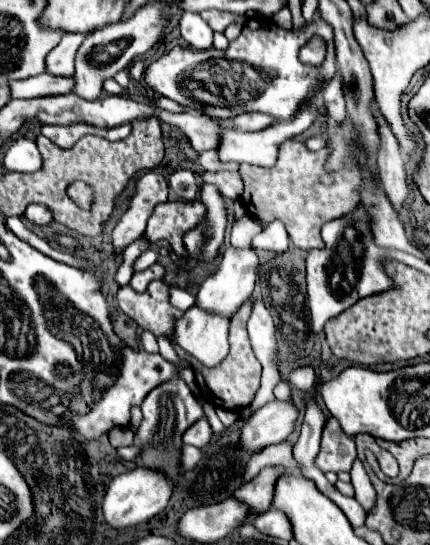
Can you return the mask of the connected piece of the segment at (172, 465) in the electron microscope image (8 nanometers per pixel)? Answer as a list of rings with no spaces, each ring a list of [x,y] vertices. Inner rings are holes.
[[[174,376],[172,380],[156,386],[152,392],[148,392],[148,396],[142,402],[142,414],[144,414],[144,420],[136,432],[136,438],[142,442],[144,452],[138,460],[146,468],[158,468],[158,470],[166,472],[172,480],[180,478],[178,458],[180,458],[182,434],[186,428],[190,428],[196,420],[200,420],[204,416],[202,406],[190,392],[188,384],[180,376]]]

